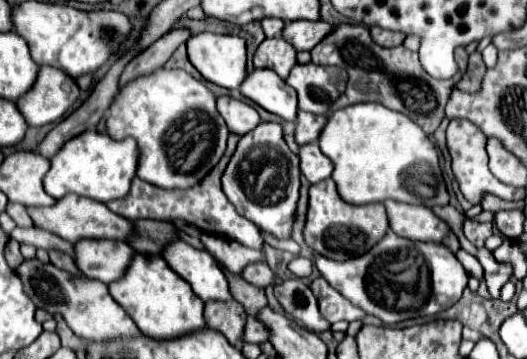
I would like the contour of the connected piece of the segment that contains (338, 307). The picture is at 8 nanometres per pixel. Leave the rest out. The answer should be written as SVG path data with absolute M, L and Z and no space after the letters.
M321 275L317 279L313 279L309 287L311 287L313 295L319 301L321 315L329 323L335 323L335 321L361 321L365 317L365 313L359 307L351 305L351 301L347 301L343 295L339 295Z

